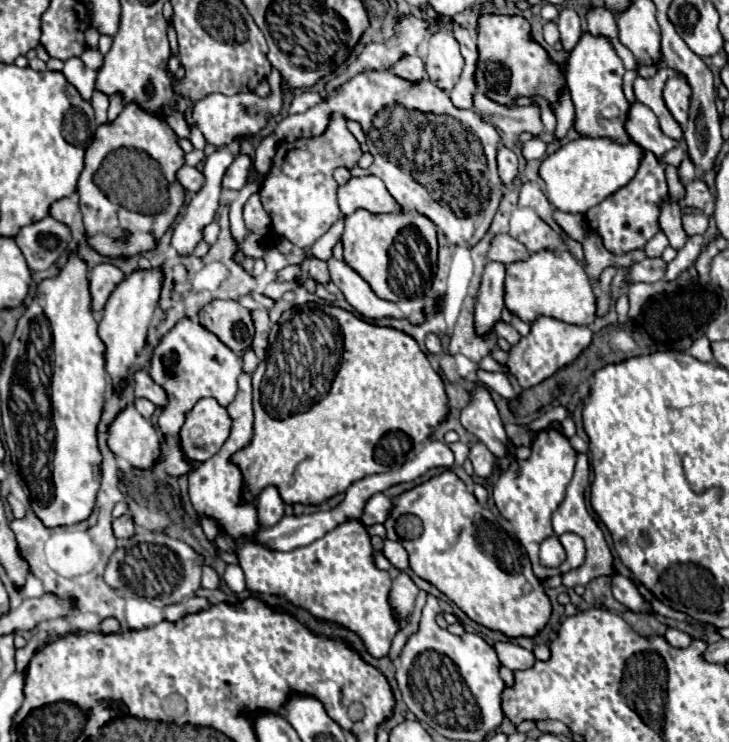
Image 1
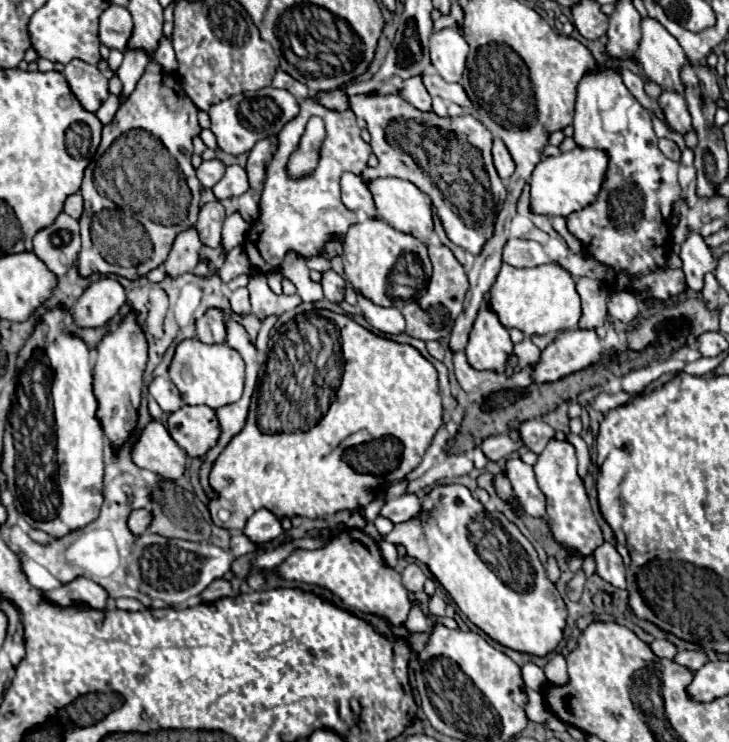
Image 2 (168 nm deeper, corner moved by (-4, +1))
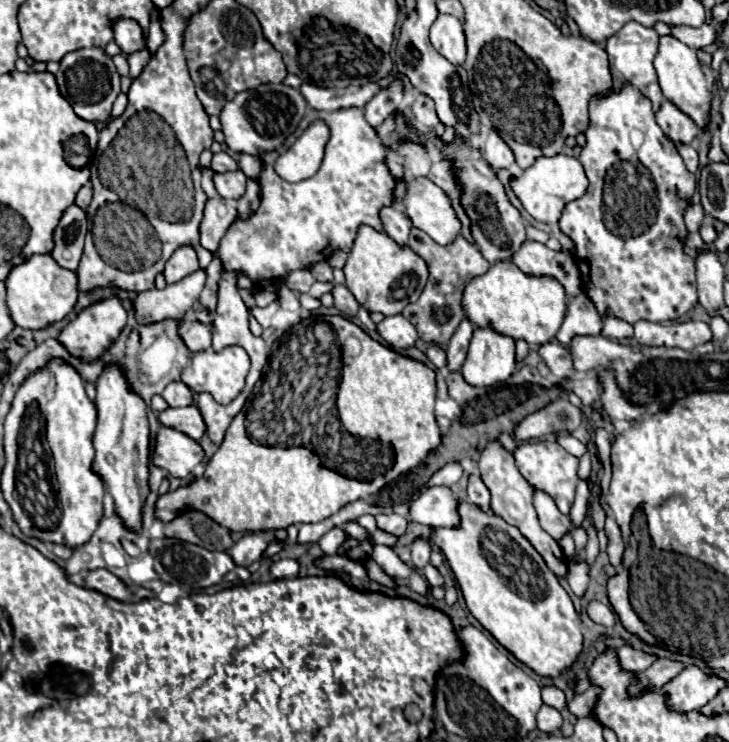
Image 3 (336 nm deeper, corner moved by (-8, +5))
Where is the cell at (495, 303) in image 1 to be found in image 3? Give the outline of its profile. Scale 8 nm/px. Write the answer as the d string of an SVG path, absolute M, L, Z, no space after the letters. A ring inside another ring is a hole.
M474 328L468 356L460 372L462 372L462 378L470 386L484 388L484 386L492 386L496 382L504 382L506 378L510 378L514 372L514 364L516 360L514 360L514 340L512 338L496 334L492 328Z

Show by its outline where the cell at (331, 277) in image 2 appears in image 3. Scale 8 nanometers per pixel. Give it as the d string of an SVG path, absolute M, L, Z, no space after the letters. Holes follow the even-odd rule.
M336 284L336 288L332 290L332 296L334 296L334 306L344 314L344 316L356 316L358 314L358 308L360 304L356 302L356 298L352 296L352 292L346 288L346 286L340 286Z

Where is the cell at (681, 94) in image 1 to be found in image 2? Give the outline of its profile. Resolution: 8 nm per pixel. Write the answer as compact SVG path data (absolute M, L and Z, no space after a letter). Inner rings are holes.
M662 90L660 98L658 98L660 108L666 114L666 120L670 124L672 130L684 134L688 130L692 130L692 122L690 122L690 114L686 108L686 100L682 94L678 92L670 92L670 90Z

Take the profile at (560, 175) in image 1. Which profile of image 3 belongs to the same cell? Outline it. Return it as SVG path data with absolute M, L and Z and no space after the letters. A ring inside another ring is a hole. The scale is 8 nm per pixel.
M552 156L552 158L538 158L530 168L526 168L520 176L512 178L510 182L516 198L522 202L522 206L526 208L526 212L538 220L538 222L546 222L546 224L554 224L560 220L560 214L564 210L564 206L570 200L580 198L586 188L588 188L588 180L584 174L582 164L578 162L578 158L574 156Z

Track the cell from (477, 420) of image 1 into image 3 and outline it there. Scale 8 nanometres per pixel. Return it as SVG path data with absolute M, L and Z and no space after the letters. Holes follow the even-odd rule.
M540 490L534 492L534 506L536 506L542 528L558 542L570 530L570 520L566 516L562 516L562 512L556 508L554 500Z

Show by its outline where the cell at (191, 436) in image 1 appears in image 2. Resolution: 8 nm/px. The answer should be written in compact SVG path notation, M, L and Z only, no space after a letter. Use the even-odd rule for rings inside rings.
M184 404L180 410L172 412L168 432L190 458L202 458L212 446L216 446L220 438L220 424L210 406Z

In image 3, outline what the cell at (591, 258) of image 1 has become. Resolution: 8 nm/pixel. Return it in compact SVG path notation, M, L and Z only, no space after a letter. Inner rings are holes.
M580 294L568 304L568 314L564 316L562 328L556 338L560 344L568 346L574 336L598 336L602 324L604 322L592 306L590 298L586 294Z

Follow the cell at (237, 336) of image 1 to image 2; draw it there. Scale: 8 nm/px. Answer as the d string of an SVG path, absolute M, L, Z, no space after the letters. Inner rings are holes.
M210 308L196 322L196 338L204 344L226 342L226 312L222 308Z

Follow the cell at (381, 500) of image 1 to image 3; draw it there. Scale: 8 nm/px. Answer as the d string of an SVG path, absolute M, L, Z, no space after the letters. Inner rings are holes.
M446 486L426 488L420 498L410 506L408 518L432 528L448 528L458 526L460 516L456 514L458 498Z

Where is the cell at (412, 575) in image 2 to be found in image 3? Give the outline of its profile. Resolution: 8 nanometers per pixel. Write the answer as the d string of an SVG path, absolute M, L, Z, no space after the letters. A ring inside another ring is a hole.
M416 538L412 542L412 564L416 568L424 568L430 560L430 550L432 550L432 544L428 538Z

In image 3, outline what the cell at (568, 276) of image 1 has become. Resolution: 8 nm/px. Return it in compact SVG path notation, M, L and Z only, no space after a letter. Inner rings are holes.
M498 262L490 266L490 270L480 278L472 278L472 282L468 282L462 294L462 306L464 306L466 318L476 326L480 328L492 326L492 330L496 330L498 334L510 336L512 340L526 340L530 346L542 346L548 340L552 340L560 330L568 302L566 302L564 288L554 278L526 276L514 262Z

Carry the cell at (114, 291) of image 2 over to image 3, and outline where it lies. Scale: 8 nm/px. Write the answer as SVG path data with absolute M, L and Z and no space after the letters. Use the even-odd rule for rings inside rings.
M108 298L104 302L98 302L78 314L76 320L72 320L58 336L58 342L76 358L82 362L96 362L102 358L102 354L112 346L112 342L120 336L122 328L126 326L126 310L118 298Z

